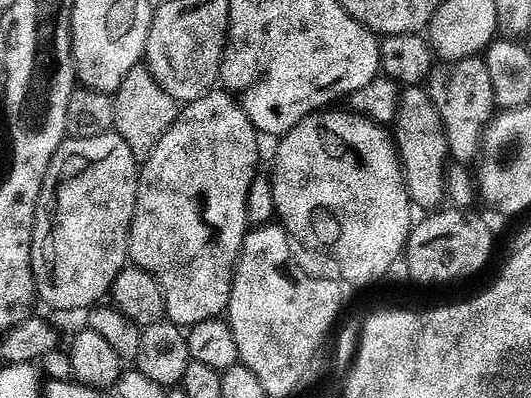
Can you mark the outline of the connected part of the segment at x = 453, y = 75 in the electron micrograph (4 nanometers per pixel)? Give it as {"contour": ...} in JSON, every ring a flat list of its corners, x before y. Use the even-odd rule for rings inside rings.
{"contour":[[478,56,440,64,431,71,429,92,447,132,450,156,454,160,456,157,459,161,474,162,483,139,483,130,497,112,493,79,489,79,486,60]]}

